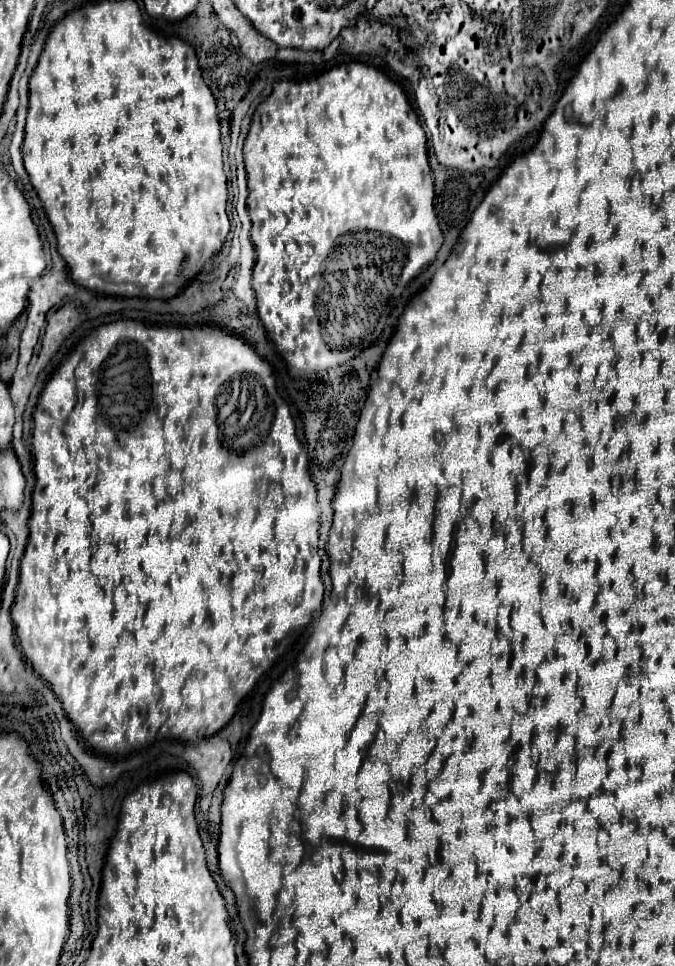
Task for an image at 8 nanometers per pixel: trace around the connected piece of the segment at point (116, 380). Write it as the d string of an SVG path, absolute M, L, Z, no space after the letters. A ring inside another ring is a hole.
M120 319L120 321L114 321L114 323L100 325L98 329L93 330L80 342L74 347L74 351L70 351L66 355L62 365L56 369L56 373L46 383L44 393L42 393L44 397L40 395L40 401L38 401L36 411L34 411L32 447L34 447L36 489L32 493L32 515L30 515L30 521L28 521L30 537L28 537L26 553L22 557L22 563L20 563L20 583L16 587L16 601L14 601L14 607L12 607L12 617L14 617L14 623L16 623L16 639L18 639L18 645L24 653L24 657L28 659L28 663L50 683L50 687L62 699L62 705L64 705L64 711L66 711L68 719L72 721L76 731L84 737L86 745L90 749L94 749L96 753L100 753L100 755L130 753L132 749L138 749L138 747L144 747L144 745L152 743L160 735L162 729L164 729L164 737L176 737L176 739L182 739L182 741L191 744L198 744L204 739L215 736L222 727L228 724L237 710L238 703L243 701L252 691L256 681L270 669L274 659L280 657L284 653L284 649L288 649L288 645L294 641L294 637L288 637L288 635L294 635L296 631L304 629L310 623L312 611L322 605L324 585L322 585L322 579L320 579L320 557L318 555L318 545L316 545L319 536L320 511L318 511L318 505L316 505L316 487L314 487L314 481L310 479L310 473L308 473L308 455L306 455L306 451L302 449L302 445L296 437L296 425L294 425L294 419L290 415L290 409L284 403L284 399L278 395L276 379L274 379L270 363L264 361L254 351L254 347L246 345L246 341L240 335L230 333L224 327L218 327L218 325L184 327L146 325L146 323L138 323L134 319ZM178 449L182 451L180 453L182 461L172 465L170 451L176 455L174 459L180 459Z

